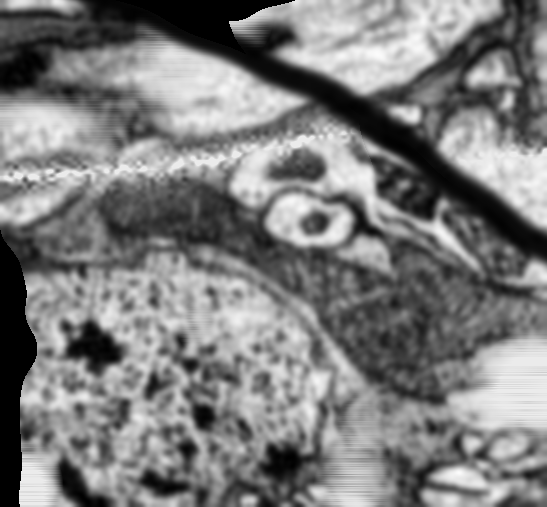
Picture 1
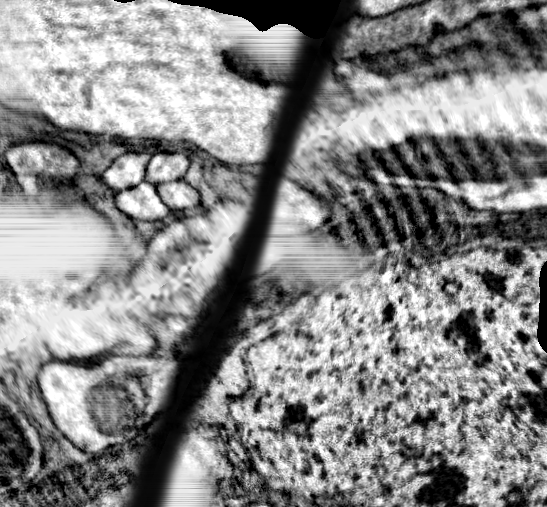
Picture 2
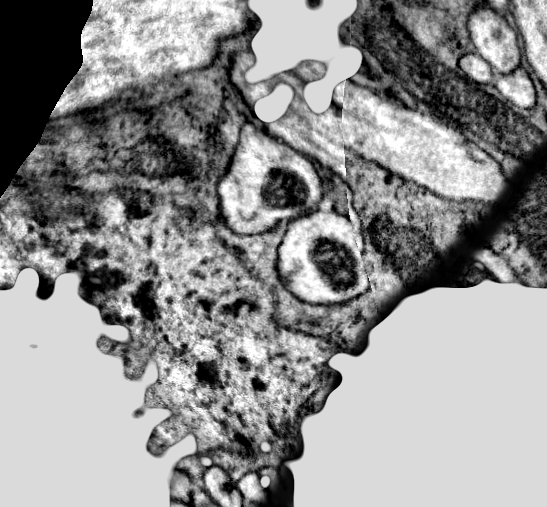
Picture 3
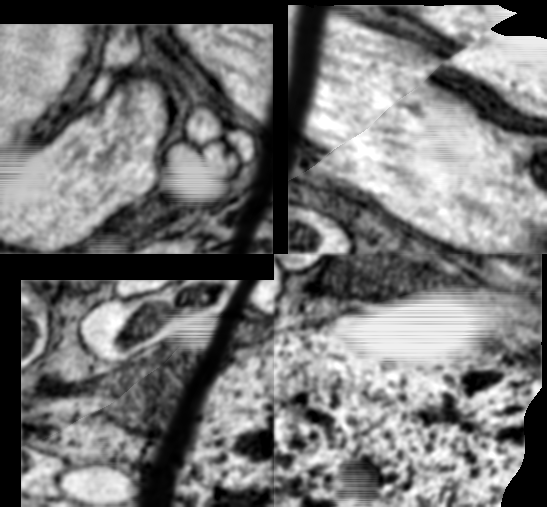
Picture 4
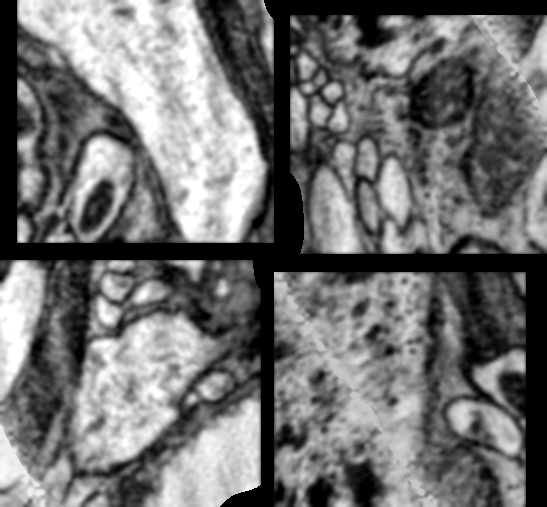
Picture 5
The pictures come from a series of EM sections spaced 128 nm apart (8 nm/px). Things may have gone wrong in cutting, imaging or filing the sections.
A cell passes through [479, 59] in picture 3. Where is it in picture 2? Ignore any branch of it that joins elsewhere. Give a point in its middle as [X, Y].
[162, 167]

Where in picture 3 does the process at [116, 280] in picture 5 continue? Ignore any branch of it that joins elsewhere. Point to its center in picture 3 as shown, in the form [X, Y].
[493, 37]

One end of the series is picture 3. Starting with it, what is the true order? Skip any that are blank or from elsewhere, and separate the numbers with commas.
3, 5, 4, 1, 2

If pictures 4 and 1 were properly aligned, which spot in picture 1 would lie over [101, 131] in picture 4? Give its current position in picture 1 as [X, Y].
[480, 114]

